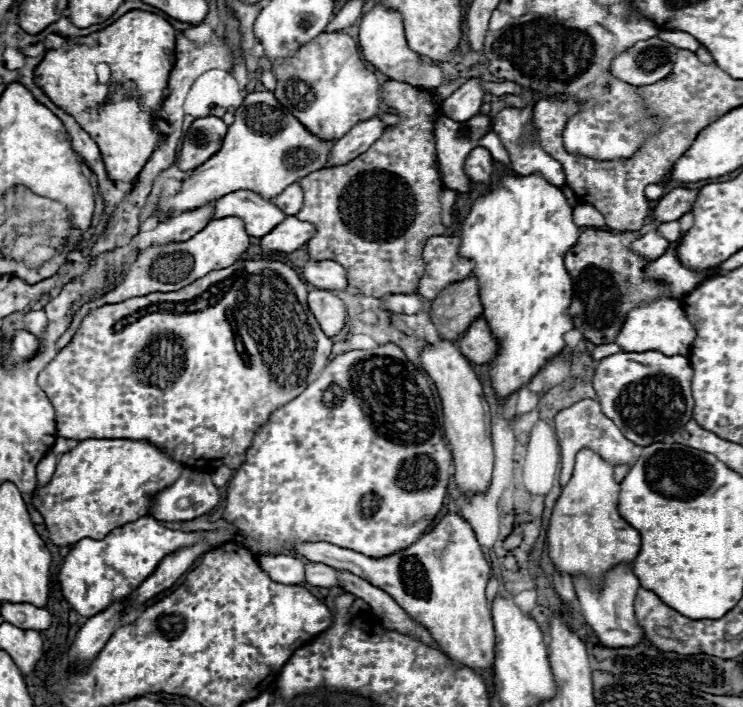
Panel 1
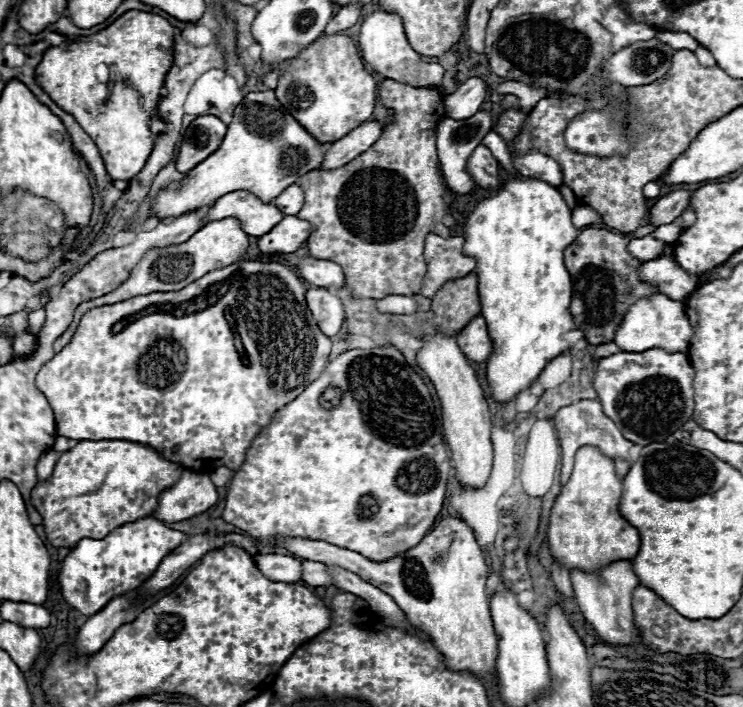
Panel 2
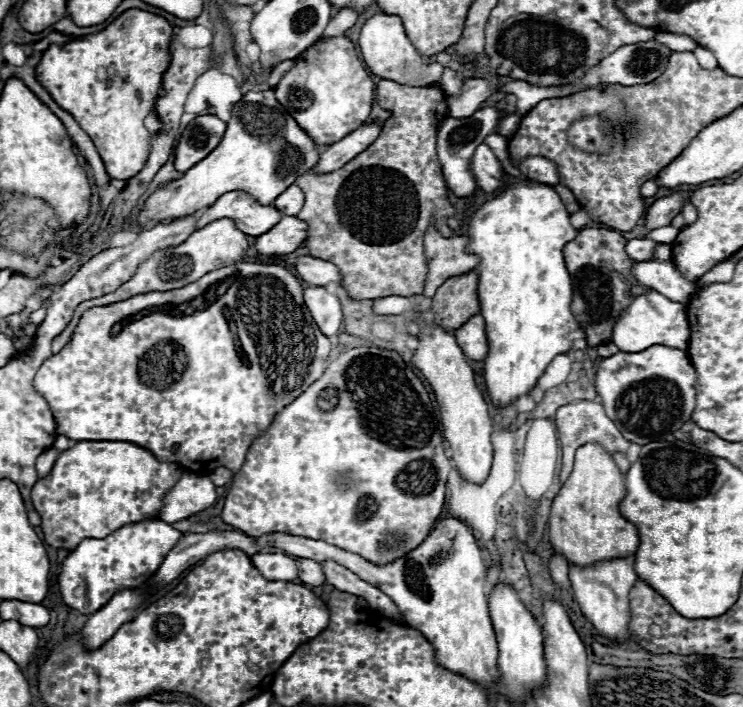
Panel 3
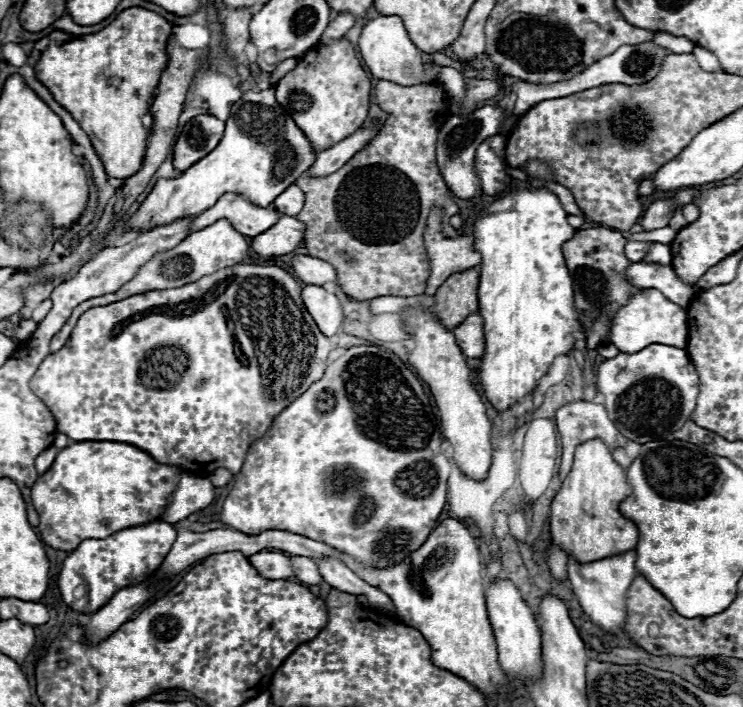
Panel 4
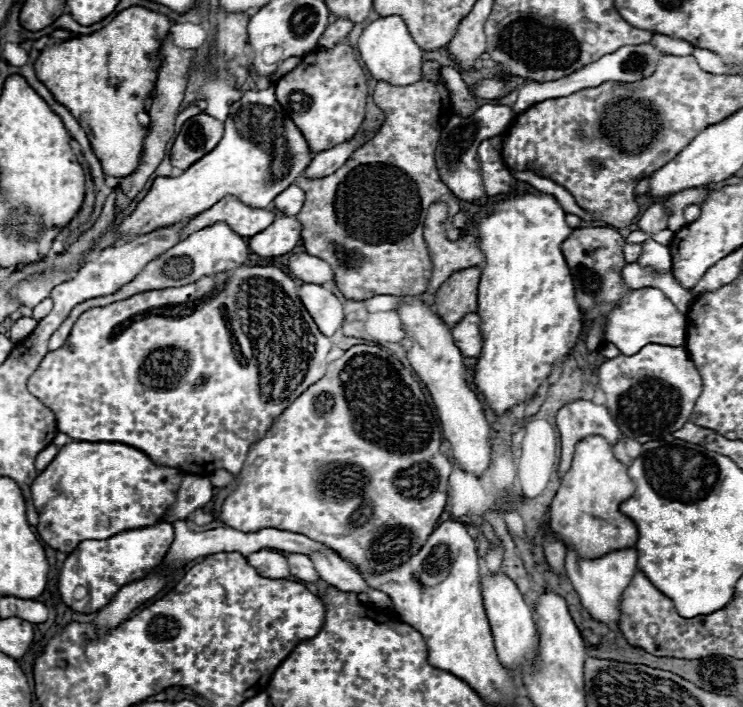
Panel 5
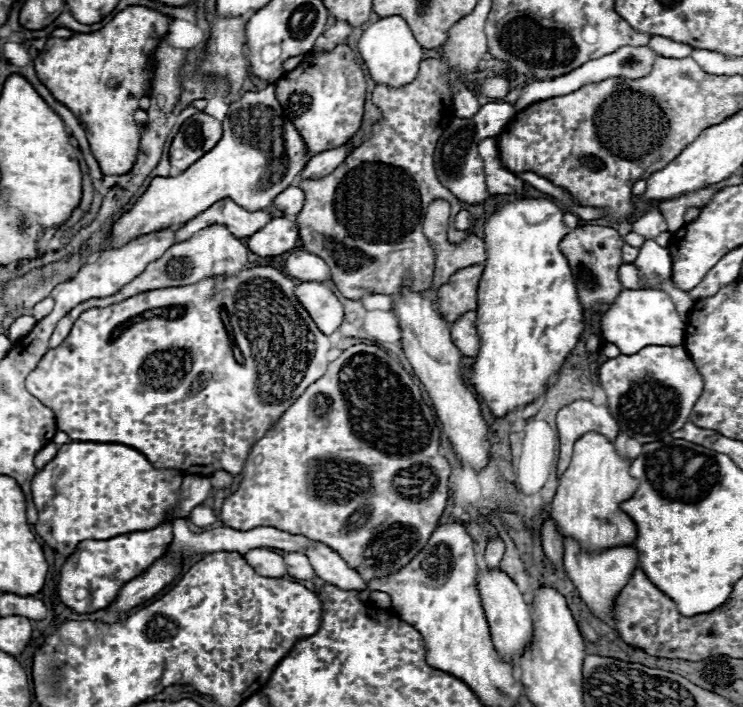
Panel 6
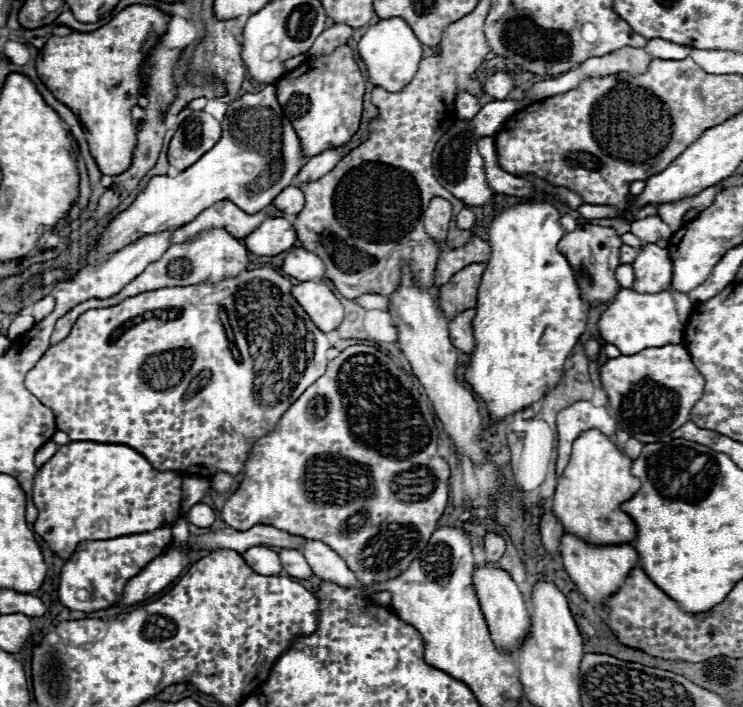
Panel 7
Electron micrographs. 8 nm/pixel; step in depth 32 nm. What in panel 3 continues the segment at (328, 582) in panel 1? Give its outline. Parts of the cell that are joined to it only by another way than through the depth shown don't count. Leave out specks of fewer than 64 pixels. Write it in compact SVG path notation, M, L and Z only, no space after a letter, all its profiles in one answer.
M294 558L294 560L296 560L296 566L298 566L298 578L300 578L300 582L310 584L310 586L322 586L326 582L326 578L324 578L322 568L320 568L318 562L308 560L308 558Z

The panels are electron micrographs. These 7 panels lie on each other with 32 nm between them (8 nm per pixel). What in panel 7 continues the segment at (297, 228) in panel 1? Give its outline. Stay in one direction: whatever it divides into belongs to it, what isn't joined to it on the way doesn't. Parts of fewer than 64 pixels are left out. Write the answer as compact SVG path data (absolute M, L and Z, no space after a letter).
M266 216L264 222L244 238L246 248L256 256L274 256L286 252L296 242L296 230L286 218Z

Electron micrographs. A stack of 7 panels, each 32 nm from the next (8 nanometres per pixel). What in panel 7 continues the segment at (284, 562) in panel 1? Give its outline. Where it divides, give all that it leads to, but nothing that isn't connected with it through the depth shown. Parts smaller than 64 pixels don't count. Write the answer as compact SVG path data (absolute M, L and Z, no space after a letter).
M256 546L256 548L248 548L246 552L240 552L240 556L246 560L246 564L262 576L280 576L282 564L280 558L274 550L266 548L266 546Z

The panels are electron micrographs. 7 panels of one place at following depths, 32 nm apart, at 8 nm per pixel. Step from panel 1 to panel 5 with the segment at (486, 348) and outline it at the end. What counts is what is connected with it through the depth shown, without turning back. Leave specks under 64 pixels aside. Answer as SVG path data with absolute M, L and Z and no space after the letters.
M470 312L458 324L452 326L452 336L456 340L456 346L468 358L476 358L482 350L482 336L478 330L478 322L480 322L478 314Z

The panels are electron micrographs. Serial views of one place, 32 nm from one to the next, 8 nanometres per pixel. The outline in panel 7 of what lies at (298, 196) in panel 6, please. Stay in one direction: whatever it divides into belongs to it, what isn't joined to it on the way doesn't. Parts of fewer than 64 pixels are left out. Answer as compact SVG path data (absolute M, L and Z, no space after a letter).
M288 186L288 188L284 188L284 190L274 198L272 204L274 204L278 210L282 210L284 214L288 214L288 216L296 216L296 214L302 210L302 206L304 206L304 194L302 194L302 190L296 188L296 186Z

